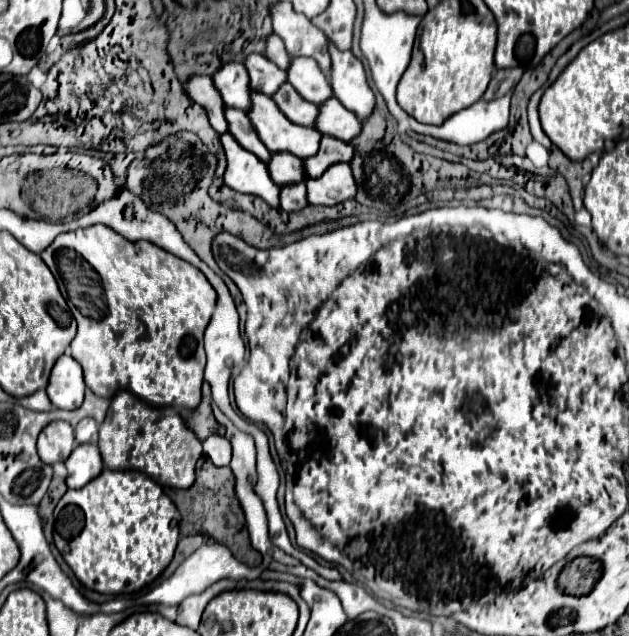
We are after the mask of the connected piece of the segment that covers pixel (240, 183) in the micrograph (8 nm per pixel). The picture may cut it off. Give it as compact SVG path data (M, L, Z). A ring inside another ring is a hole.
M231 134L221 136L225 154L227 154L227 170L225 184L241 194L253 194L265 200L271 208L279 208L279 186L271 182L271 174L267 174L267 164L259 162L255 154L243 150Z

